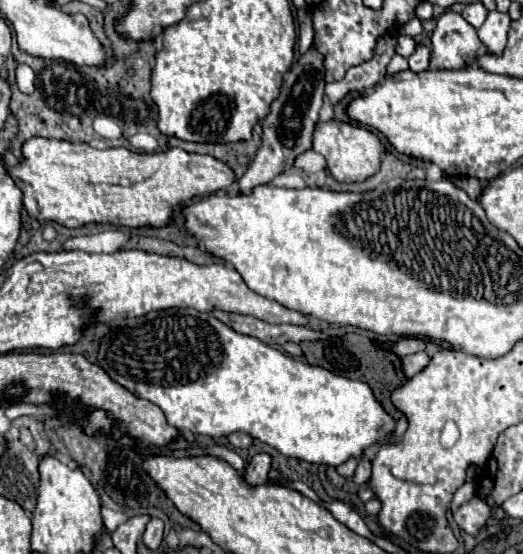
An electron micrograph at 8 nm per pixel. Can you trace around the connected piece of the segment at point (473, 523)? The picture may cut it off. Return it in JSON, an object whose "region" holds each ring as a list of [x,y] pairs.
{"region":[[[474,496],[470,502],[462,504],[452,516],[462,530],[466,530],[468,534],[476,534],[490,518],[490,508],[482,498]]]}

